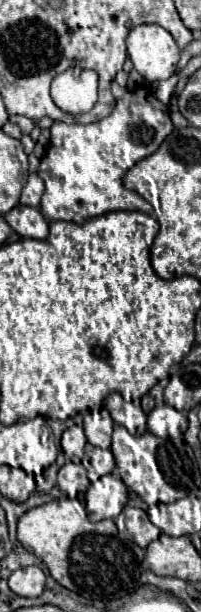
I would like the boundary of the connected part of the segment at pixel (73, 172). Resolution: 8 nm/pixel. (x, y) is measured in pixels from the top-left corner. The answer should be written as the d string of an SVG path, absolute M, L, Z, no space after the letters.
M117 82L111 86L113 96L117 100L115 110L93 124L65 124L65 122L53 122L51 126L51 140L45 150L45 156L39 166L39 176L45 182L45 194L41 200L41 212L47 220L65 220L83 224L95 216L115 212L115 210L139 210L145 214L153 212L153 206L141 198L137 192L125 190L123 176L129 168L133 168L139 160L151 156L161 142L173 132L173 122L169 118L169 108L157 96L153 94L151 86L137 86L135 90L121 88Z

